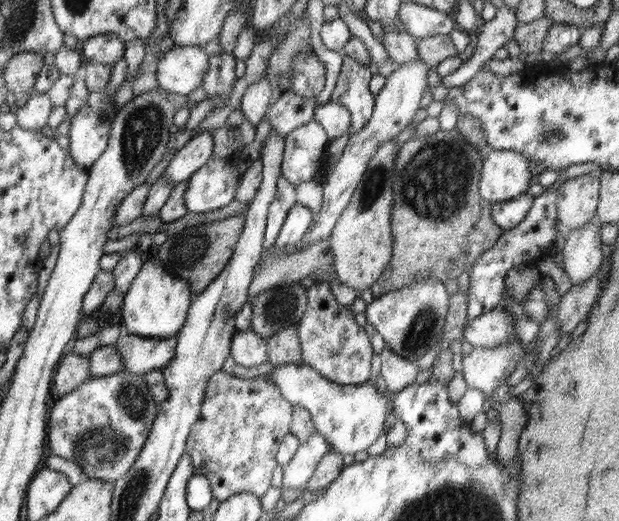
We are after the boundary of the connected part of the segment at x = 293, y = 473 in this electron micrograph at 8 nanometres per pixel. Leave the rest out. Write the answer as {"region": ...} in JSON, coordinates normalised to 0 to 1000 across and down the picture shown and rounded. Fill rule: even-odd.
{"region":[[[514,829],[493,850],[486,850],[470,885],[457,898],[454,935],[493,937],[494,925],[509,908],[514,885],[532,866],[536,866],[536,858]]]}

